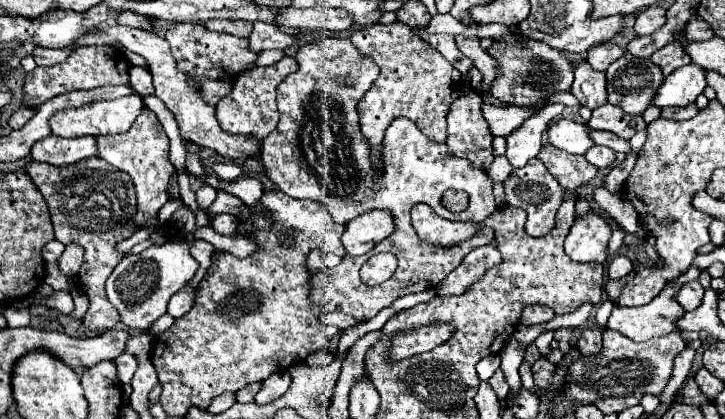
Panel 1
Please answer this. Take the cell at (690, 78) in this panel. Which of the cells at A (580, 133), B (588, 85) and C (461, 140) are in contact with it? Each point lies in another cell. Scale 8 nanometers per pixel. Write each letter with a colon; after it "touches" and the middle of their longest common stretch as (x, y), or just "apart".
A: apart
B: apart
C: apart

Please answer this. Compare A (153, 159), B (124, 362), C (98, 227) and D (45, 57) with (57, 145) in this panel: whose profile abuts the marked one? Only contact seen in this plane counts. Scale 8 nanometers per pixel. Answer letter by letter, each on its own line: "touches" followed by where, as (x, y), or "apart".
A: touches (95, 145)
B: apart
C: touches (64, 165)
D: apart

